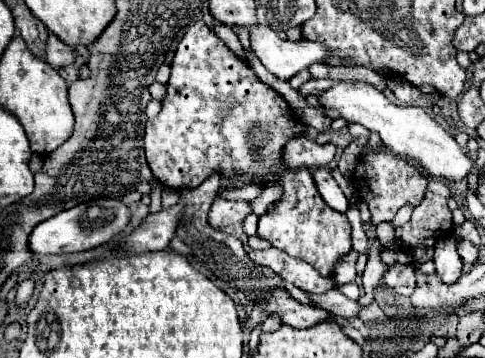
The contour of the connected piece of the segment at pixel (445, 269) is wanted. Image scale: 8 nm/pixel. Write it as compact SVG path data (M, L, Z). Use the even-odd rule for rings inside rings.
M440 239L434 251L436 277L444 283L454 283L462 275L462 259L456 251L456 239Z

